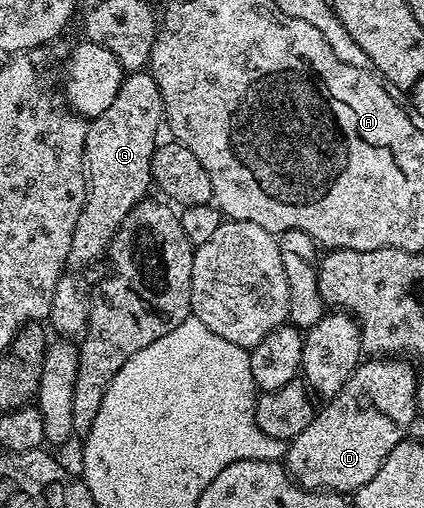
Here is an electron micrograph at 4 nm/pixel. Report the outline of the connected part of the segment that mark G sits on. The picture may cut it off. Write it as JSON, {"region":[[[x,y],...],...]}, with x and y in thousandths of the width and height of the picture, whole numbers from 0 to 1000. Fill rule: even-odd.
{"region":[[[309,142],[292,152],[285,173],[276,173],[276,189],[267,205],[238,220],[238,228],[212,234],[200,291],[196,293],[196,331],[205,337],[205,392],[191,409],[191,425],[182,425],[182,449],[172,449],[172,472],[158,498],[156,530],[196,531],[212,516],[241,510],[250,502],[276,449],[285,449],[285,433],[304,425],[304,417],[349,388],[347,372],[358,372],[356,317],[366,305],[366,289],[375,264],[375,248],[387,246],[389,226],[380,181],[354,142]]]}

